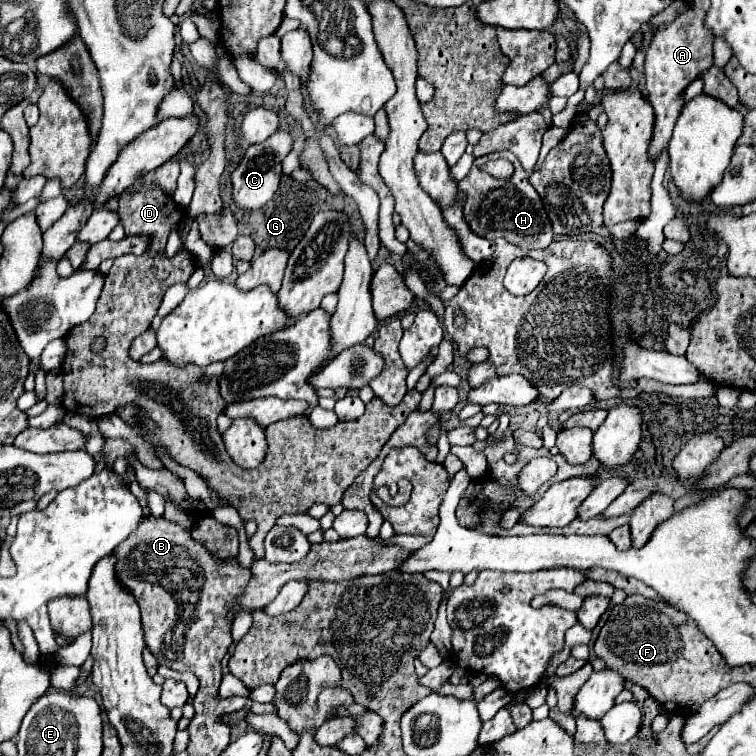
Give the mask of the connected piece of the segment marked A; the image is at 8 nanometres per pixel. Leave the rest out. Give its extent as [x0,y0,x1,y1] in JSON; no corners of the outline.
[645,6,713,160]

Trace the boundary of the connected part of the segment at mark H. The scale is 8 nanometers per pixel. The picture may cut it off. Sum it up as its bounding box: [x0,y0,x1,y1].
[459,152,553,250]

